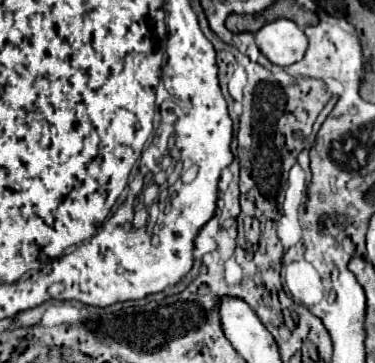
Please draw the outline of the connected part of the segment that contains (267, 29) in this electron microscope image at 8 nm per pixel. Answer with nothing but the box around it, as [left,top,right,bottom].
[255,19,307,67]

